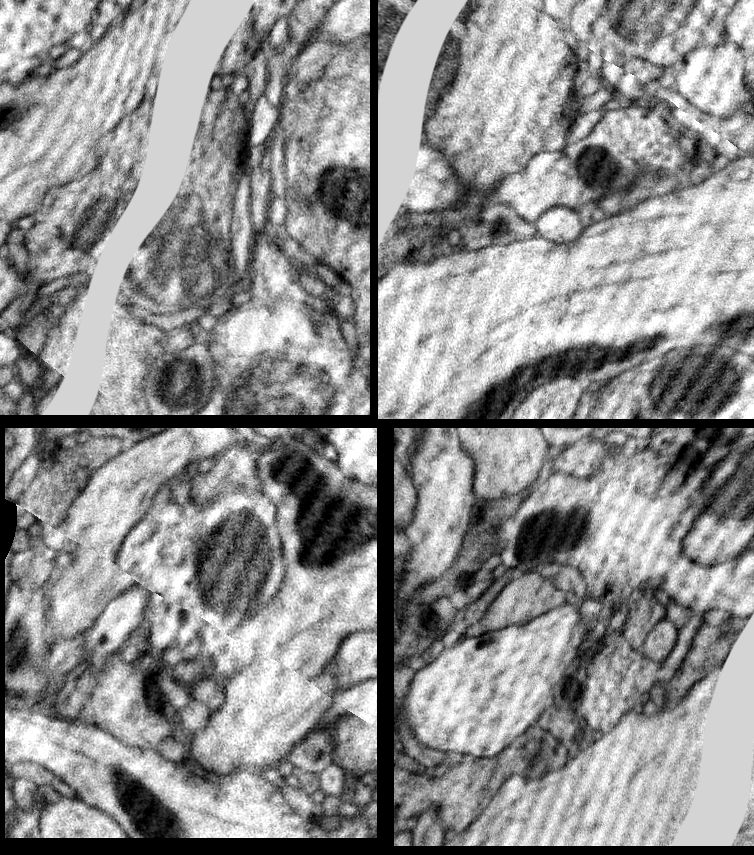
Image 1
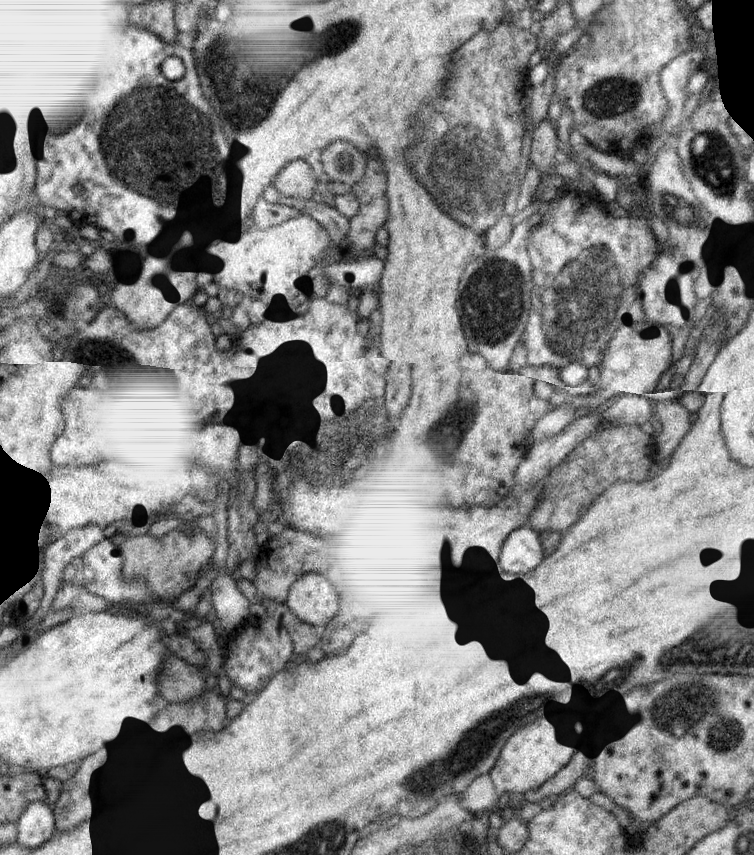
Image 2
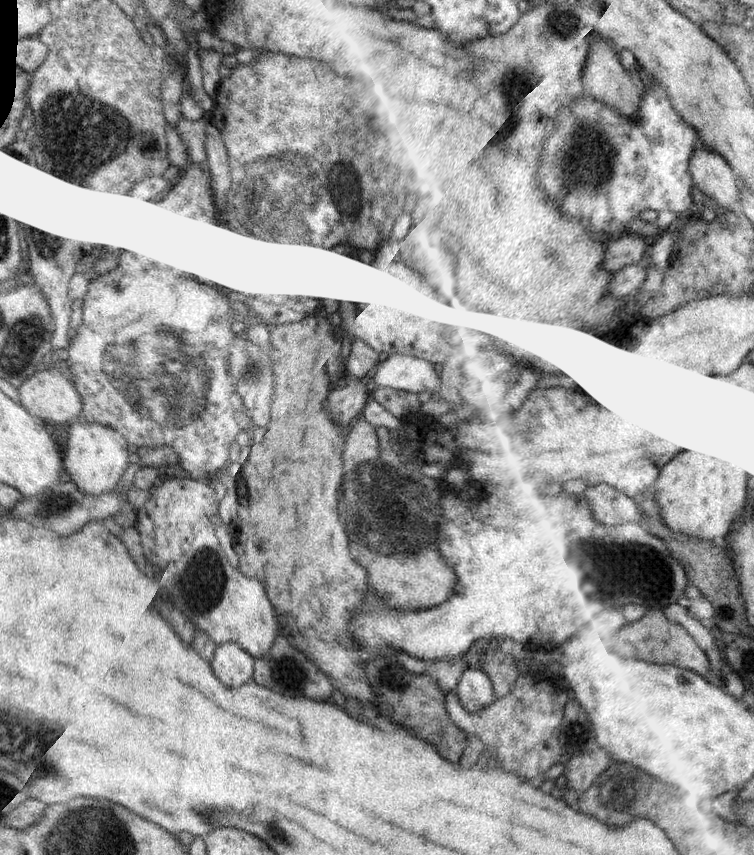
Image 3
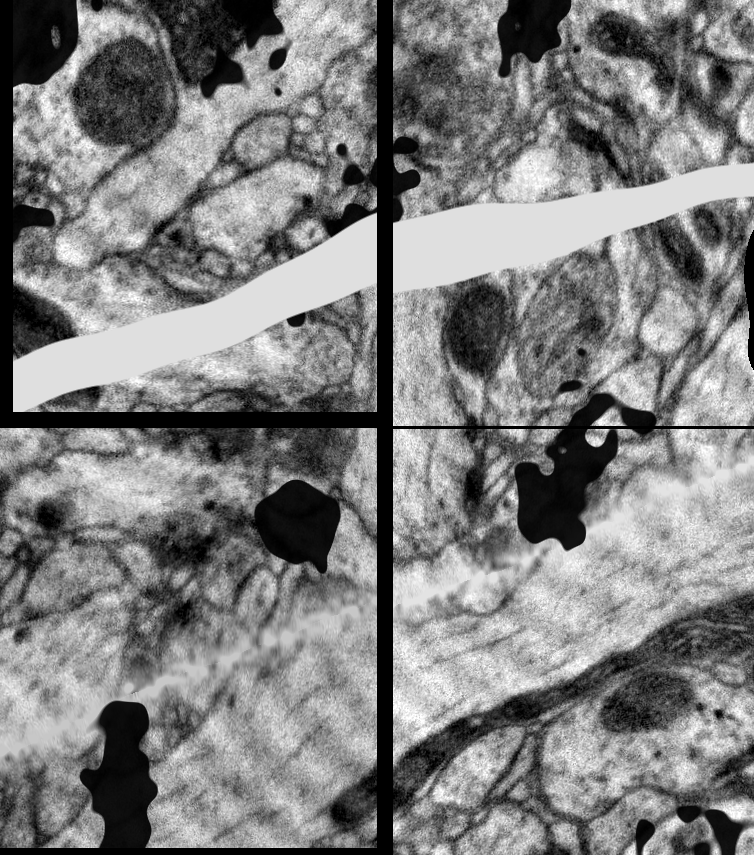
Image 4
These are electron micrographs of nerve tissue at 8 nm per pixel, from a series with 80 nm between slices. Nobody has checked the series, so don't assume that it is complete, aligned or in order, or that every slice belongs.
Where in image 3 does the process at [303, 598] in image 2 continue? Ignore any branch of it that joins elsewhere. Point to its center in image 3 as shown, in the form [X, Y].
[475, 693]

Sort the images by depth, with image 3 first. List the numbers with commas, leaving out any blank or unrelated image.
3, 1, 4, 2

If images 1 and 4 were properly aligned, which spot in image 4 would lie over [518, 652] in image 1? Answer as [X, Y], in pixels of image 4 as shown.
[71, 642]

